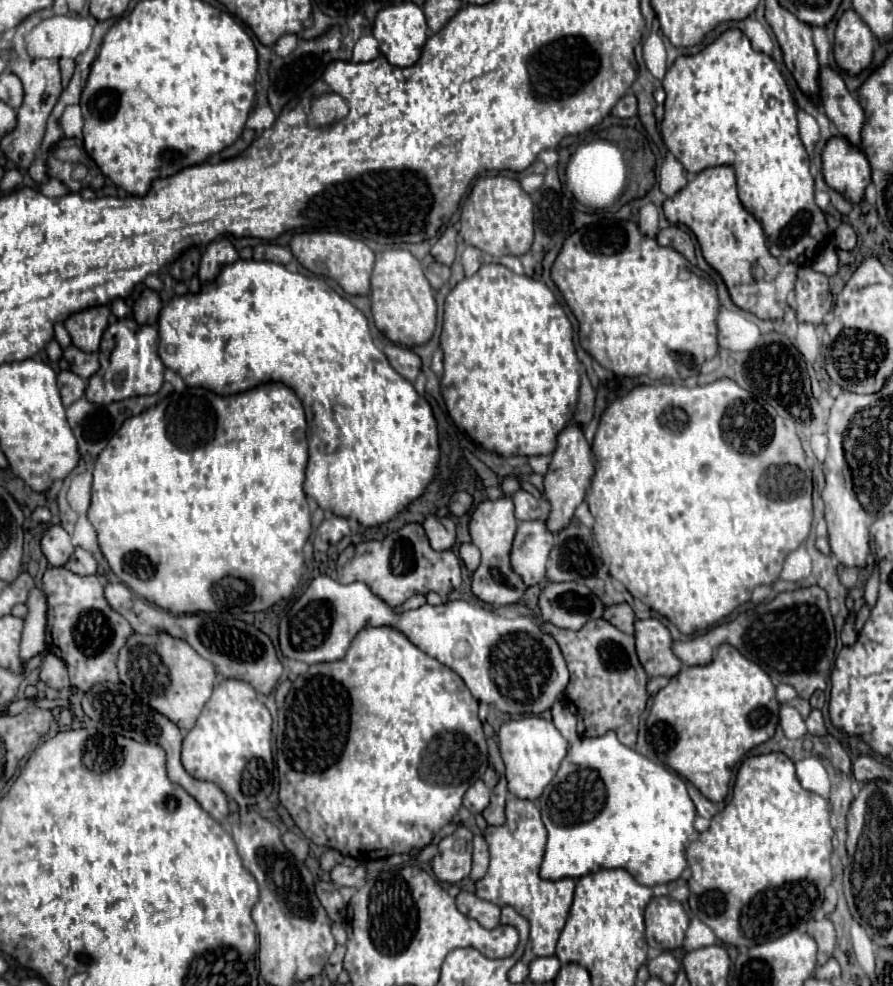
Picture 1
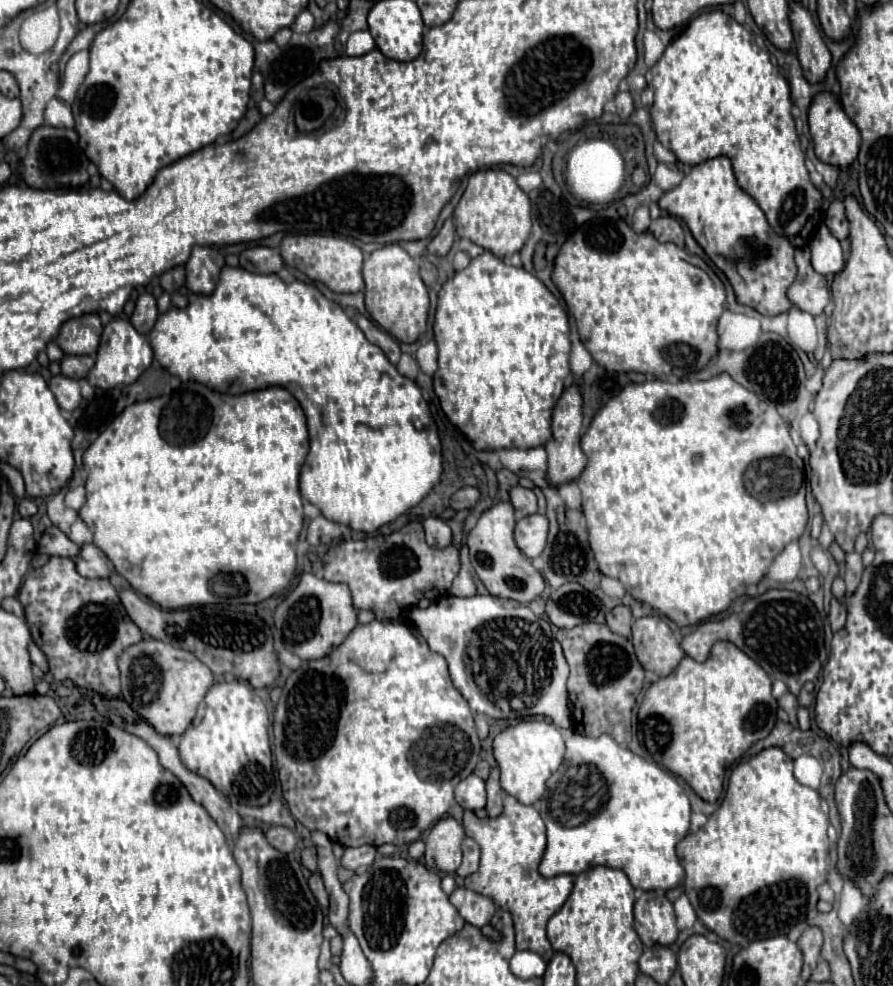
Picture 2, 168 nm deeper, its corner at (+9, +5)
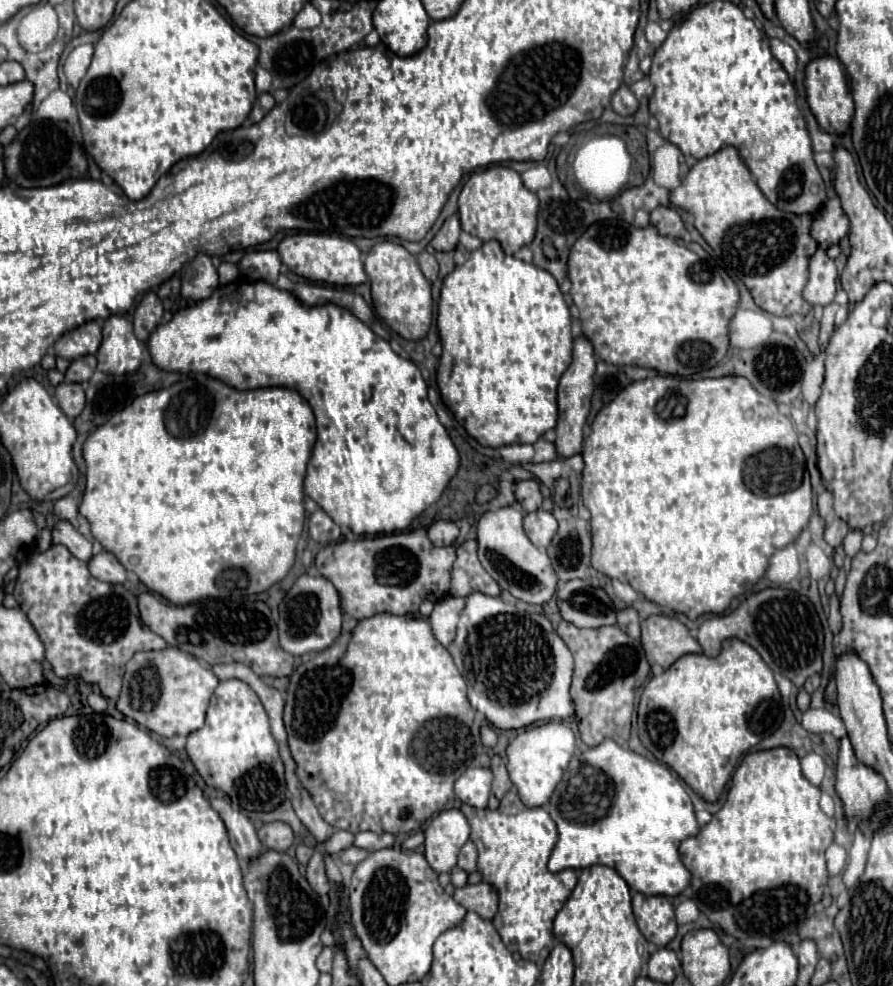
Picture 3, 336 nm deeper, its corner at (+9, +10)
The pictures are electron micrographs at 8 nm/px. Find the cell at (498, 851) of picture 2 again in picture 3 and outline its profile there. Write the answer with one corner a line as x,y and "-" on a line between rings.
511,789
501,799
497,811
461,805
461,813
467,817
471,825
471,841
477,845
477,851
479,851
477,871
481,873
481,879
493,885
499,893
499,911
493,917
493,925
497,927
497,931
501,933
501,939
505,941
505,945
509,945
511,951
519,951
523,959
533,961
535,965
541,967
547,955
551,953
551,949
555,947
553,931
551,931
553,919
577,883
577,875
573,869
565,869
561,873
547,871
547,859
551,855
553,845
557,843
557,825
553,823
553,819
543,807
525,807
515,789

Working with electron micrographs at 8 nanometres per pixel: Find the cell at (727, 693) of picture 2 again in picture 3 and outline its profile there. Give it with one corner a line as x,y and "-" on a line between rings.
725,639
723,641
723,647
721,647
721,653
717,657
705,657
703,653
695,653
695,655
683,655
681,659
677,659
667,671
663,671
661,675
657,677
651,677
651,681
645,685
643,693
641,693
641,701
639,701
639,739
641,743
663,763
667,763
699,797
703,797
705,801
711,801
715,803
719,799
719,795
723,793
733,769
737,767
741,755
757,745
761,739
769,737
773,731
777,731
777,727
781,725
783,721
783,707
781,707
781,695
777,691
777,683
773,679
773,671
765,665
765,661
761,661
761,655
751,647
751,645
745,645
743,641
739,639

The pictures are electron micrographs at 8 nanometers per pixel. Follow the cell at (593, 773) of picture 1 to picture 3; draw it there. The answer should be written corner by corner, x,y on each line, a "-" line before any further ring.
607,737
599,745
589,747
571,759
545,809
559,829
559,839
547,865
551,873
563,869
585,869
595,863
605,863
607,867
615,869
633,891
645,895
673,897
689,885
691,875
681,863
677,847
681,839
695,835
699,827
695,821
693,803
679,779
671,775
669,767
653,763
631,749
623,749

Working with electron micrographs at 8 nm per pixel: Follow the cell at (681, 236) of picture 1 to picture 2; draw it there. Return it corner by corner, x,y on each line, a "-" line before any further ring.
659,216
657,220
651,222
649,232
659,240
659,242
673,242
677,246
685,246
683,242
683,228
675,216

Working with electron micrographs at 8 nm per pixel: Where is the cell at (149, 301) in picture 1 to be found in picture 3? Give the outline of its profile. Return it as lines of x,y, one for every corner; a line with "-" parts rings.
147,293
147,297
139,303
139,307
135,309
135,315
133,315
133,325
135,325
137,337
141,337
141,341
147,341
149,333
159,325
161,317
163,317
163,305
161,305
159,297
155,293

